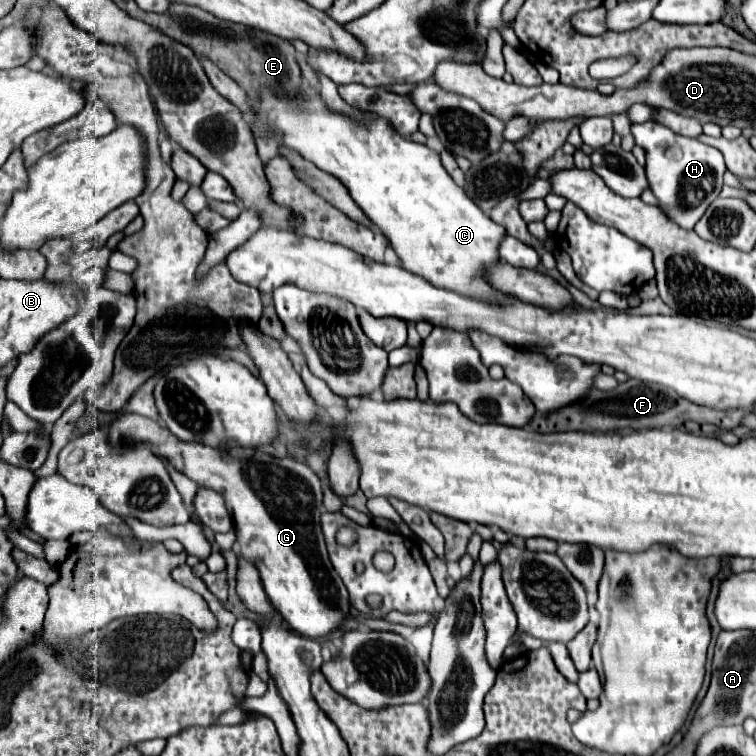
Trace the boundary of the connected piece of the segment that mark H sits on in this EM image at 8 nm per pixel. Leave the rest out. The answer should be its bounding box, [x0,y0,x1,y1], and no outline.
[632,121,726,227]

